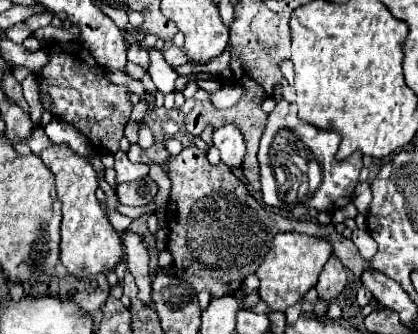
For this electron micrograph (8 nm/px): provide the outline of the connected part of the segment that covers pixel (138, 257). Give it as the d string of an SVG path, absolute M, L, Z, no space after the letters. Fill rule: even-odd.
M124 233L122 237L124 249L126 249L126 259L128 259L128 271L134 275L136 285L138 285L138 299L144 301L148 307L152 305L152 279L148 273L148 249L144 241L134 235L134 233Z

